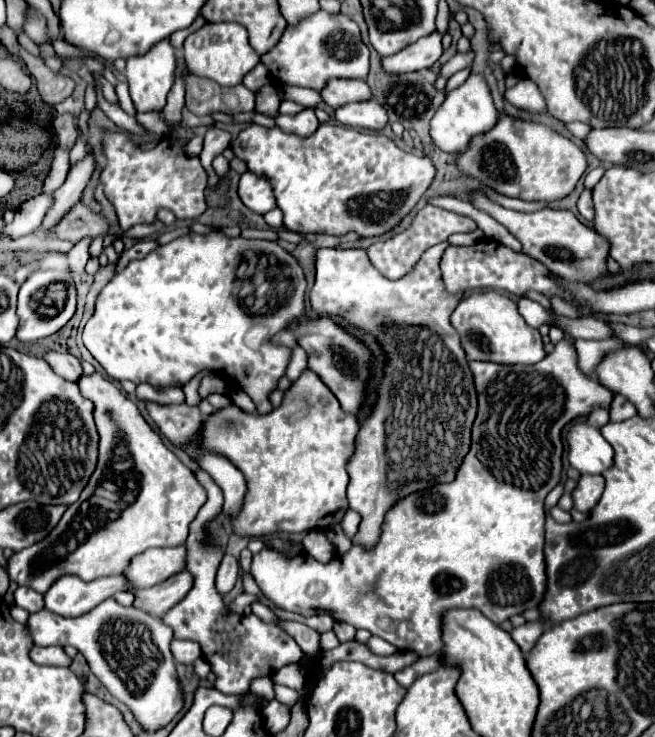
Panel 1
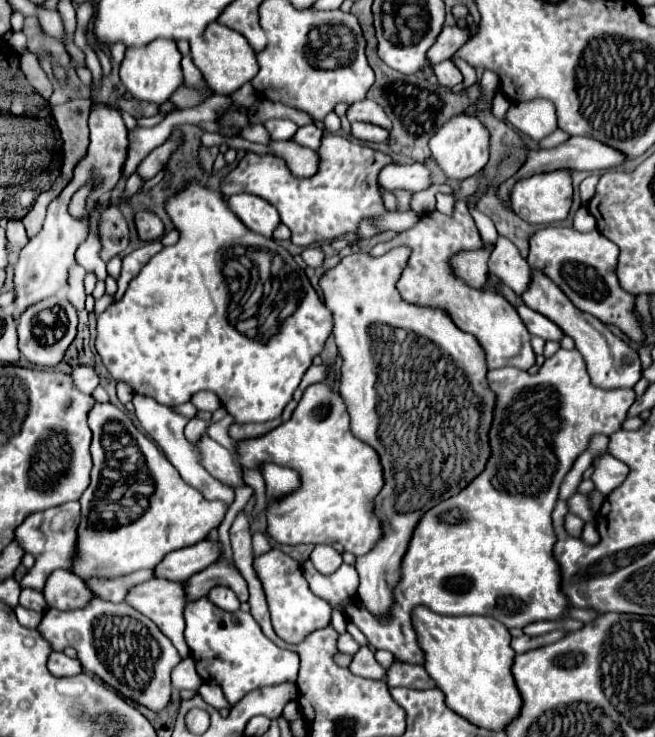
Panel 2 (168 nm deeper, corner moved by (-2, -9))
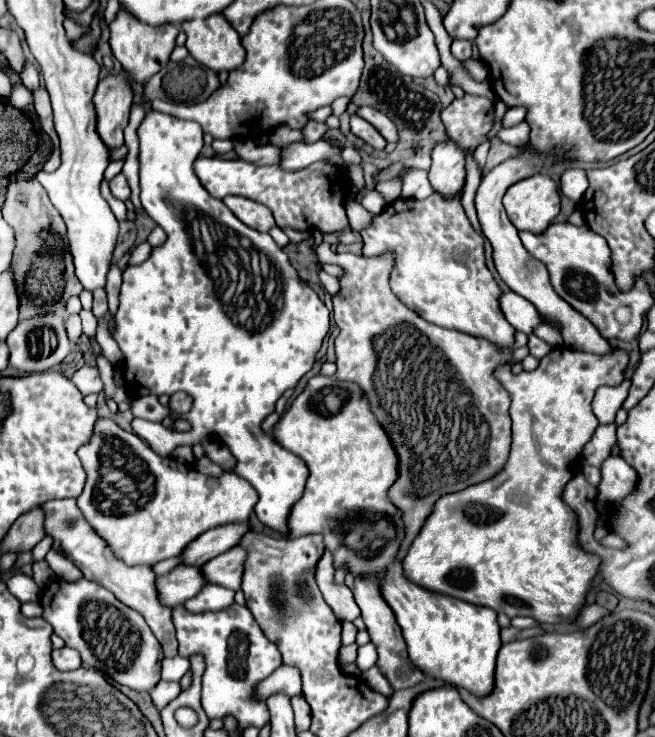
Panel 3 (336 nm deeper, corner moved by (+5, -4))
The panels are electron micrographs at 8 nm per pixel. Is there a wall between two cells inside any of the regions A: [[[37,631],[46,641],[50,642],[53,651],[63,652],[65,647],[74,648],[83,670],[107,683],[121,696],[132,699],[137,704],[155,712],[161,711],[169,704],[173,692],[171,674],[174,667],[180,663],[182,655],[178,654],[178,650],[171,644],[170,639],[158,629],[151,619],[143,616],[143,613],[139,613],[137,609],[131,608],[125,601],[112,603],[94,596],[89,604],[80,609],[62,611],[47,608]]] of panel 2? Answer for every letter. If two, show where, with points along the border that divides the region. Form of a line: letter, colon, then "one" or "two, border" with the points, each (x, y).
A: one

